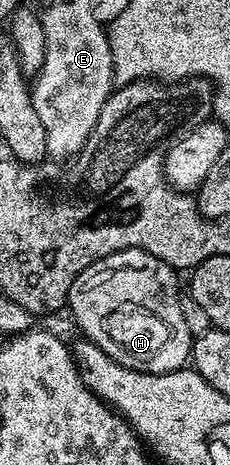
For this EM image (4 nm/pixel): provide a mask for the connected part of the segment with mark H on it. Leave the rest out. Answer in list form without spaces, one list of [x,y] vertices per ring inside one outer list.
[[[124,249],[118,253],[107,255],[103,259],[99,259],[95,263],[91,263],[91,267],[87,267],[83,271],[79,271],[79,275],[75,275],[75,283],[71,283],[71,291],[67,302],[68,312],[73,312],[73,317],[77,320],[77,325],[82,329],[84,340],[95,343],[106,353],[111,359],[115,359],[115,363],[119,363],[123,367],[127,367],[136,373],[170,373],[176,369],[182,368],[190,360],[194,334],[187,331],[187,322],[183,320],[183,307],[181,306],[182,290],[177,290],[178,274],[167,263],[163,263],[159,259],[155,259],[155,255],[151,255],[142,249]]]

